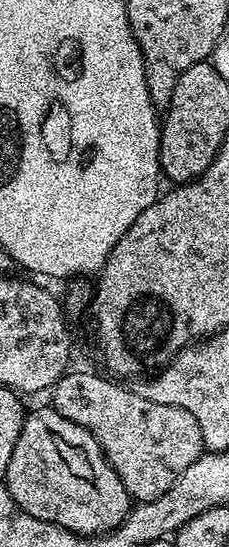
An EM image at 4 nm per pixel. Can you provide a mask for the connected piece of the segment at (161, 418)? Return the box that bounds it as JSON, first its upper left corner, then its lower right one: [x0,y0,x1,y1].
[52,371,204,504]

